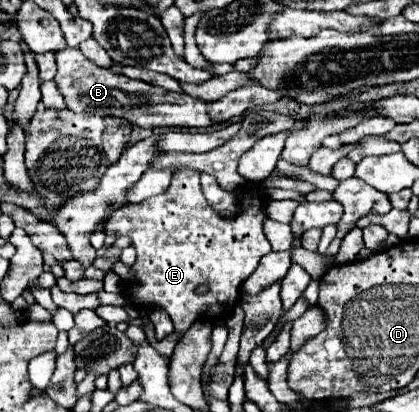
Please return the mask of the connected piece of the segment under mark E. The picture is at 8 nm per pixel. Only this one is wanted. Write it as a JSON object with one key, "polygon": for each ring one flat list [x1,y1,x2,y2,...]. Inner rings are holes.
{"polygon":[[182,167,174,173,170,187,162,195,150,197,138,205,124,205,116,213,112,213,112,217,106,221,106,235,130,237,132,247,136,249,136,263,130,267,132,283,126,281,128,299,140,307,166,311,174,323,178,337,182,337,196,321,216,321,232,313,232,307,240,299,240,285,246,281,246,277,250,277,250,273,254,273,256,263,260,263,260,259,272,251,270,241,262,231,262,225,268,219,266,197,256,193,258,191,242,189,240,209,234,217,224,217,216,213,206,201,200,187,200,173],[200,283,206,283,210,287,210,293,204,297,196,295,196,287]]}

